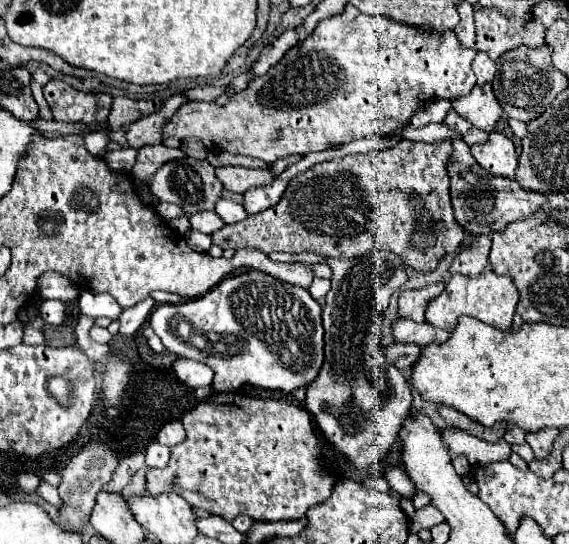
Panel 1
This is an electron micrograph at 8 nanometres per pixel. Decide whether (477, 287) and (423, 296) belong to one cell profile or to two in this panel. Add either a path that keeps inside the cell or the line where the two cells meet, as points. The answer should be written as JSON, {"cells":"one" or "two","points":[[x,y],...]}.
{"cells":"two","points":[[426,322],[425,309],[427,303],[429,303],[431,299],[435,299],[435,297],[438,297],[443,292],[446,282]]}

